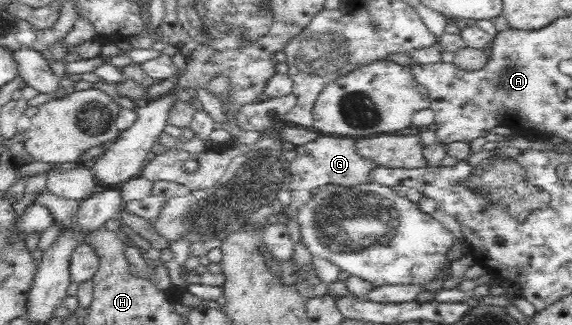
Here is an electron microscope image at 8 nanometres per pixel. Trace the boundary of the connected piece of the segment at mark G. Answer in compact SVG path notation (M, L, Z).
M321 136L307 144L296 146L296 158L290 162L290 187L289 190L307 190L314 192L323 186L337 185L344 188L359 184L373 184L371 171L379 167L376 162L363 158L356 149L356 138L333 138Z

